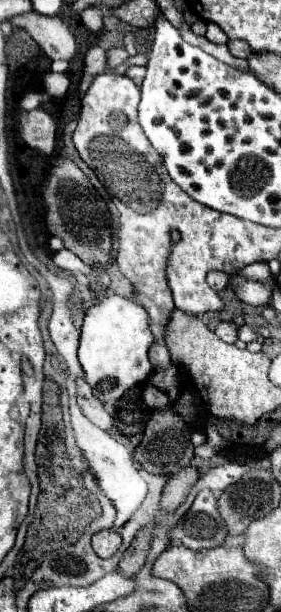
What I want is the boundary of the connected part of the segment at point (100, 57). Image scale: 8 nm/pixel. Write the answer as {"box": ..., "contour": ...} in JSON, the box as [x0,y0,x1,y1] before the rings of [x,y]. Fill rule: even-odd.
{"box":[79,46,107,92],"contour":[[[93,46],[93,48],[87,50],[87,54],[85,54],[85,66],[83,66],[83,78],[81,78],[81,84],[79,84],[79,92],[87,92],[87,88],[95,80],[95,76],[101,74],[101,72],[105,72],[105,68],[107,68],[105,60],[107,60],[107,56],[105,56],[103,48]]]}

